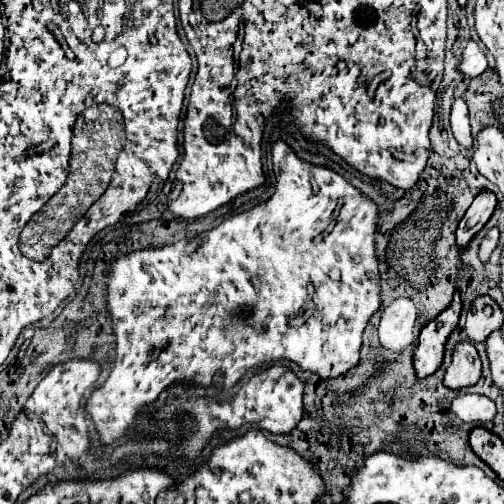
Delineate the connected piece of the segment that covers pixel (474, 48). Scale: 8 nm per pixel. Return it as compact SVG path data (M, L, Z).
M470 41L462 53L462 63L460 63L460 69L466 77L478 77L486 71L488 67L488 61L482 53L482 49L478 47L476 41Z

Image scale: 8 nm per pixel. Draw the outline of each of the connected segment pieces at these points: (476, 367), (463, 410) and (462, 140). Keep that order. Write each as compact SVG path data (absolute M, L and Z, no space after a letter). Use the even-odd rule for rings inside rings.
M460 341L454 347L452 363L446 369L444 385L448 389L464 389L480 379L480 357L470 341Z
M472 393L458 395L452 401L450 409L462 421L470 421L470 423L484 423L484 421L490 421L496 415L496 407L488 397L472 395Z
M456 99L452 105L452 115L450 115L450 125L456 141L470 149L472 147L472 133L470 133L470 121L468 121L468 107L464 99Z

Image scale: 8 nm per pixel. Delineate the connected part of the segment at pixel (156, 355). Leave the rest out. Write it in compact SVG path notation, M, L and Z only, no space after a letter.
M272 153L272 157L274 157L274 163L284 163L284 165L278 169L278 175L276 175L276 179L278 179L278 183L276 183L276 193L274 193L266 203L258 205L256 209L250 209L250 211L246 211L246 213L242 213L242 215L234 215L234 217L226 219L222 225L214 227L212 231L206 231L206 233L204 233L204 237L200 237L200 245L198 245L198 249L196 249L194 253L190 253L190 255L188 255L188 253L186 253L188 243L180 241L180 243L176 243L176 245L166 245L166 247L160 247L160 249L142 249L142 251L134 251L134 253L130 253L130 255L122 255L122 257L118 257L118 259L112 263L110 273L106 275L106 279L108 279L108 311L112 313L112 319L114 319L114 335L116 335L116 361L114 361L114 367L112 367L110 377L106 379L106 383L104 383L100 389L96 389L96 391L92 393L92 397L90 397L90 401L88 401L88 407L86 407L86 411L90 413L90 417L92 417L94 425L96 425L98 433L100 433L100 441L102 441L102 443L112 443L114 439L122 437L122 435L126 433L128 425L132 425L132 421L134 421L134 417L136 417L136 411L138 411L138 409L142 409L144 405L148 405L148 403L154 403L154 401L158 399L158 395L162 393L162 389L166 389L170 383L174 383L174 381L178 381L178 379L194 381L194 383L196 383L196 385L200 385L200 387L218 385L220 389L232 389L248 369L258 367L258 365L262 365L262 363L270 363L270 361L280 361L280 359L294 361L294 363L298 363L298 365L300 365L300 369L304 369L304 371L312 371L312 373L318 373L322 379L334 379L334 377L340 377L340 375L344 375L350 367L354 367L354 365L358 363L358 353L360 353L360 345L362 345L362 333L364 333L364 327L368 325L370 317L372 317L372 315L378 311L378 307L380 307L380 273L378 273L376 251L374 251L374 249L376 249L376 247L374 247L374 235L376 235L378 209L376 209L376 205L374 205L368 197L364 197L360 191L356 191L354 187L350 187L350 185L346 183L346 191L344 191L344 187L342 187L342 209L340 209L340 213L338 213L338 221L336 221L334 229L332 229L330 233L326 233L328 223L330 223L330 217L332 217L332 213L328 213L328 221L326 221L326 223L324 223L324 221L322 221L322 223L320 223L320 221L312 221L312 227L314 227L314 229L304 229L304 231L302 231L302 221L306 221L306 217L304 217L304 219L300 219L300 217L298 217L298 213L300 213L300 211L304 211L306 201L312 197L312 183L310 183L310 181L312 181L312 175L314 175L314 167L312 167L312 165L308 165L308 163L302 163L300 159L296 159L296 161L280 161L280 153Z

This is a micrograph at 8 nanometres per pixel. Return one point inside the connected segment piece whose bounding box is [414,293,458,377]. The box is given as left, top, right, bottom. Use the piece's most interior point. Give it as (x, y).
(428, 356)

